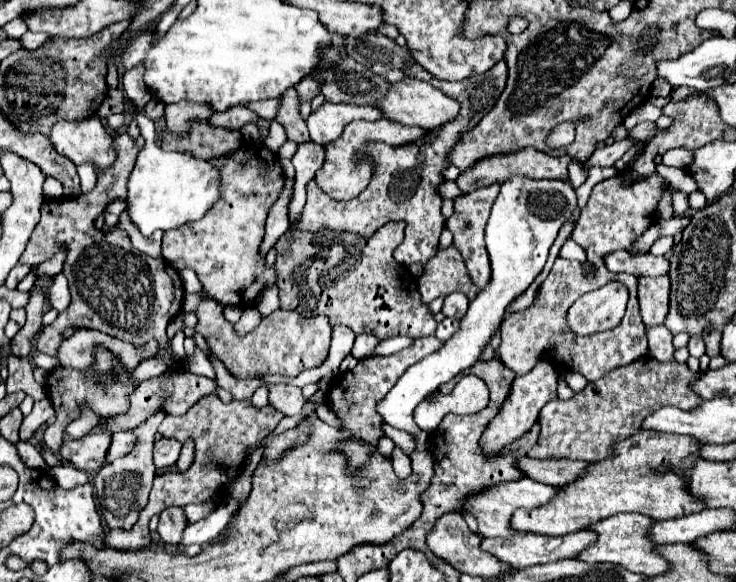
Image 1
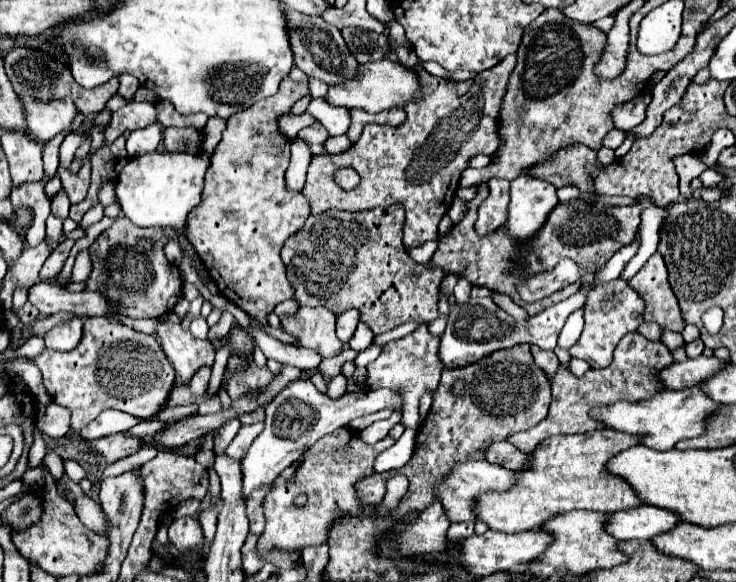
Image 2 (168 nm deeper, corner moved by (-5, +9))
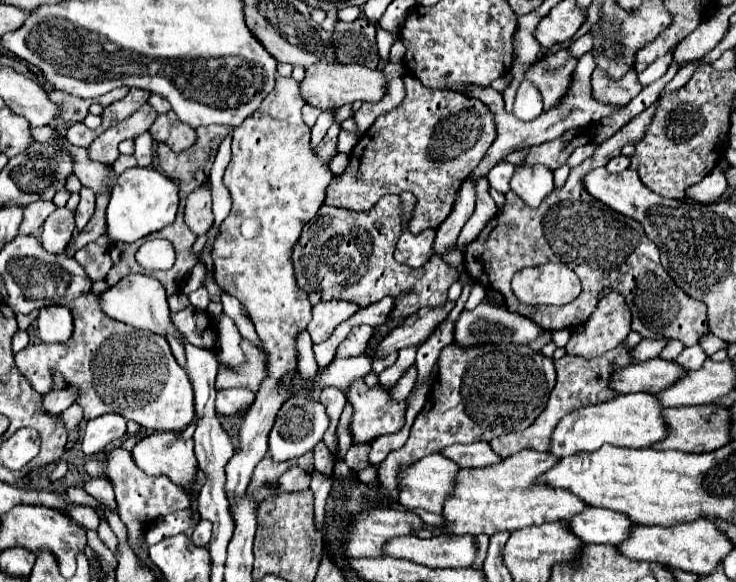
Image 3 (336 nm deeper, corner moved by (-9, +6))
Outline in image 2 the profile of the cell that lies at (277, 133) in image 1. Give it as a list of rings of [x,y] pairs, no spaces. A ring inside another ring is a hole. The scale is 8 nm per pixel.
[[[324,97],[312,98],[306,113],[313,116],[318,123],[322,123],[328,135],[344,135],[350,127],[350,109],[348,107],[334,107]]]

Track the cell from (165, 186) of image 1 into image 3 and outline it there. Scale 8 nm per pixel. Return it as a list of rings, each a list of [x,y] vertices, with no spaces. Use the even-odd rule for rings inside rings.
[[[132,168],[118,176],[106,208],[106,236],[110,242],[136,242],[152,230],[160,230],[174,222],[178,210],[178,186],[164,174],[152,168]]]

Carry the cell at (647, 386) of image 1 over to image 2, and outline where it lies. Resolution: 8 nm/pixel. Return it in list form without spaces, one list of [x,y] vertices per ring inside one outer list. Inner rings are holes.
[[[628,333],[620,345],[614,351],[614,361],[604,369],[590,369],[584,377],[574,377],[564,367],[558,369],[558,375],[552,379],[552,403],[550,413],[544,421],[540,421],[536,427],[528,429],[526,433],[510,435],[508,441],[514,443],[522,453],[532,453],[544,443],[544,439],[552,435],[570,435],[570,433],[588,433],[602,429],[604,423],[596,421],[590,411],[594,407],[612,405],[618,401],[646,401],[654,397],[656,393],[664,391],[664,383],[660,383],[660,373],[674,363],[672,351],[662,341],[648,341],[640,333]]]

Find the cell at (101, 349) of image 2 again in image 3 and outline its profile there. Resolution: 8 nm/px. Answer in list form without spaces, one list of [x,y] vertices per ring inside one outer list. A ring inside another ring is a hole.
[[[88,292],[80,298],[72,300],[72,316],[74,316],[74,332],[64,344],[38,344],[28,346],[16,354],[16,368],[18,372],[30,382],[34,388],[46,386],[46,388],[34,388],[38,394],[48,394],[50,386],[50,370],[56,368],[64,374],[68,384],[80,386],[78,404],[84,408],[84,418],[92,420],[96,416],[116,412],[124,416],[126,420],[138,422],[142,428],[150,432],[180,432],[194,420],[194,394],[192,384],[188,380],[188,374],[184,368],[176,364],[172,358],[170,346],[164,336],[152,334],[150,330],[138,330],[134,326],[122,324],[100,308],[100,294]]]

